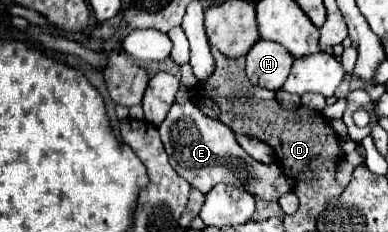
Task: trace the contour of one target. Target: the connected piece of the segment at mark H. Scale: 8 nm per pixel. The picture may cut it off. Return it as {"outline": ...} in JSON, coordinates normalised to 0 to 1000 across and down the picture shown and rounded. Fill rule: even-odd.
{"outline":[[[668,168],[637,228],[637,332],[683,384],[724,384],[755,280],[755,237],[709,177]]]}

